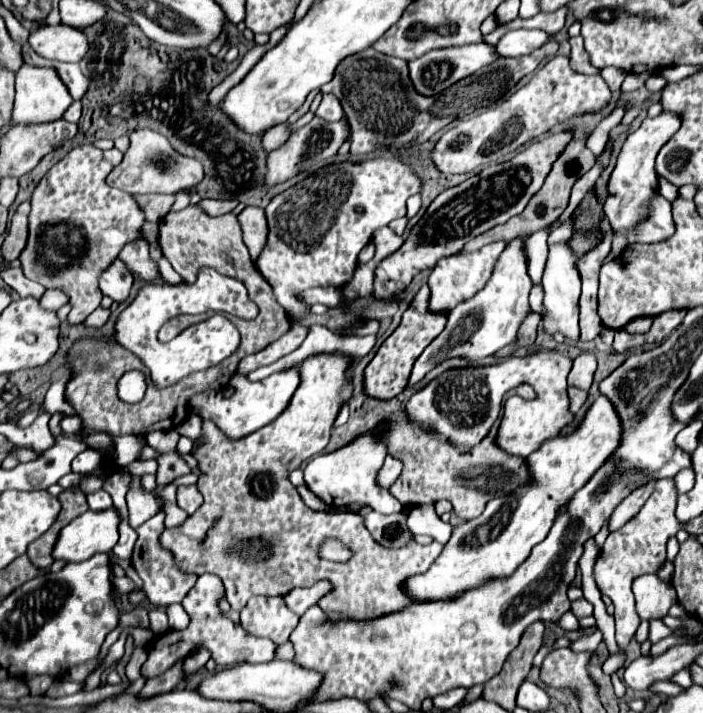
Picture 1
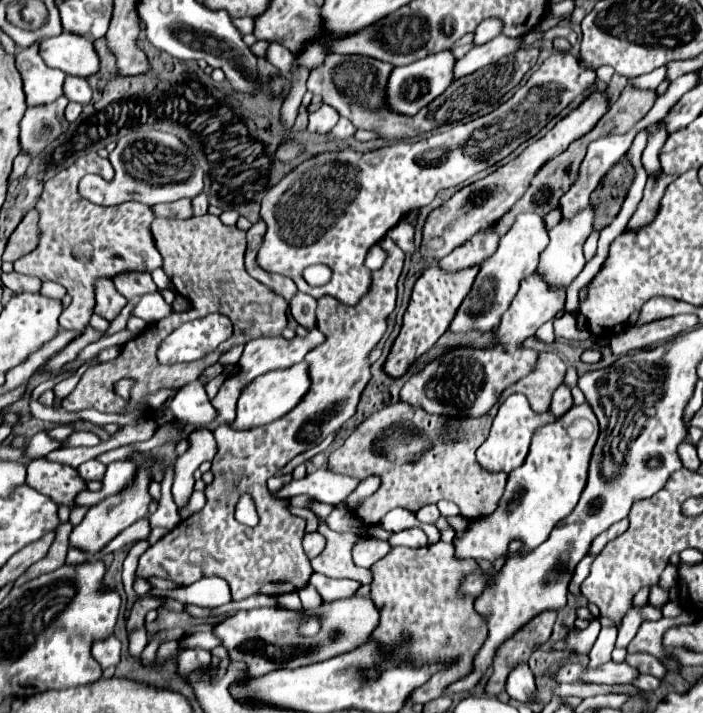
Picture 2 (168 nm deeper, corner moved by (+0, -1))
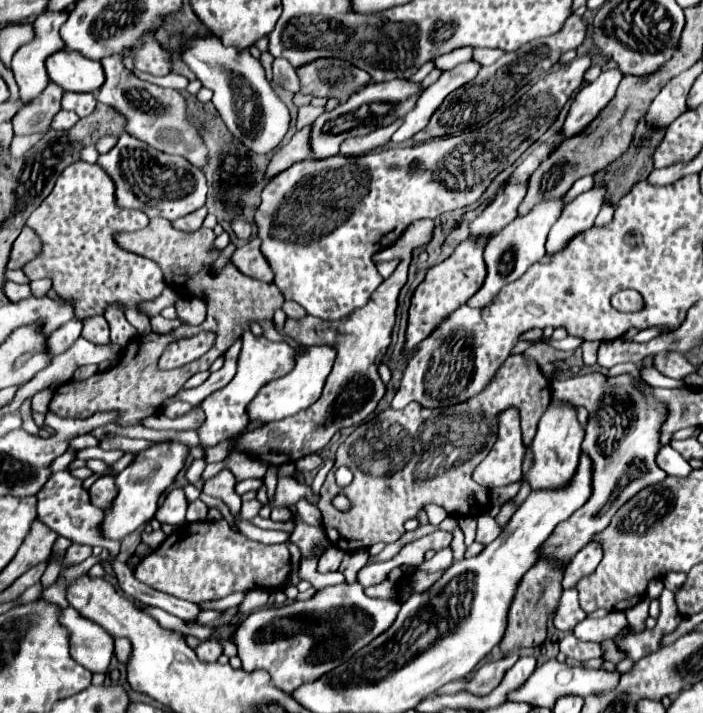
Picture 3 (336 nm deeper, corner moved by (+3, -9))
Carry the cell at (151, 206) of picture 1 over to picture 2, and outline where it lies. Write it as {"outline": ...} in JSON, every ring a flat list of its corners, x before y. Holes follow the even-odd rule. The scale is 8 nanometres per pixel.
{"outline":[[181,198,179,202,171,202,171,204,159,204,159,206,151,206,155,218,191,218,191,200]]}

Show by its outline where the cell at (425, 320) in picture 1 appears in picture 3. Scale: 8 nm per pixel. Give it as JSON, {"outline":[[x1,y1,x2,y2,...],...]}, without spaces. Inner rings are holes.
{"outline":[[466,238,462,240,450,258,444,262,432,266,426,274,426,278,418,284,412,304,410,304,410,318,408,318,408,330,406,330,406,346,408,350,414,350,418,342,422,342,448,314,452,314,458,306,466,304,472,294,480,290,486,278,486,262,482,258,486,246,486,238]]}

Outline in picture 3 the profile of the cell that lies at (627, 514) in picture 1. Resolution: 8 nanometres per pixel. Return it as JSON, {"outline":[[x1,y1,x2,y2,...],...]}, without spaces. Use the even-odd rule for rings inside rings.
{"outline":[[598,542,584,546,584,550,580,550,580,554,576,554,576,558,572,558,572,562,564,570,562,590,574,588,580,578,590,576,596,570,596,566,600,564,600,560,602,560,602,548]]}

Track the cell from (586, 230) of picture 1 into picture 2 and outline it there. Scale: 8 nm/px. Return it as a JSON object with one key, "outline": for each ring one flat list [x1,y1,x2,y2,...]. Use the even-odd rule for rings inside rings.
{"outline":[[621,158,601,180,599,188,593,192,593,210,595,210,595,220,593,220,593,230,601,232,607,222,607,214,617,214,621,210,621,204,625,200,625,194,633,182,633,166,627,158]]}

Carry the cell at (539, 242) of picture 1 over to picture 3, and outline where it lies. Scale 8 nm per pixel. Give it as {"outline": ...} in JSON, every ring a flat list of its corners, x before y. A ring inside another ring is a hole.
{"outline":[[590,174,590,176,584,176,584,178,580,178,572,188,570,188,570,192,568,192,568,198,566,198,566,204,570,202,570,200,574,200,578,194,582,194,584,190,590,190,594,186,594,174]]}

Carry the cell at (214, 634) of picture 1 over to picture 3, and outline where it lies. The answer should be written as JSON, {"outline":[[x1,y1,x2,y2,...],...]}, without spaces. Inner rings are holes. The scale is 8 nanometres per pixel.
{"outline":[[358,580,352,584,342,582,336,586,326,586,318,590,310,600,304,600,304,602,292,602,280,608,258,608,238,626,234,634,234,642,238,646,238,656,246,672,264,668,270,672,274,686,290,694,290,690,296,690,304,682,314,682,316,678,344,664,360,648,364,648,368,642,372,642,376,636,388,630,388,626,392,626,392,622,396,620,400,606,402,604,396,600,366,596,364,586]]}

